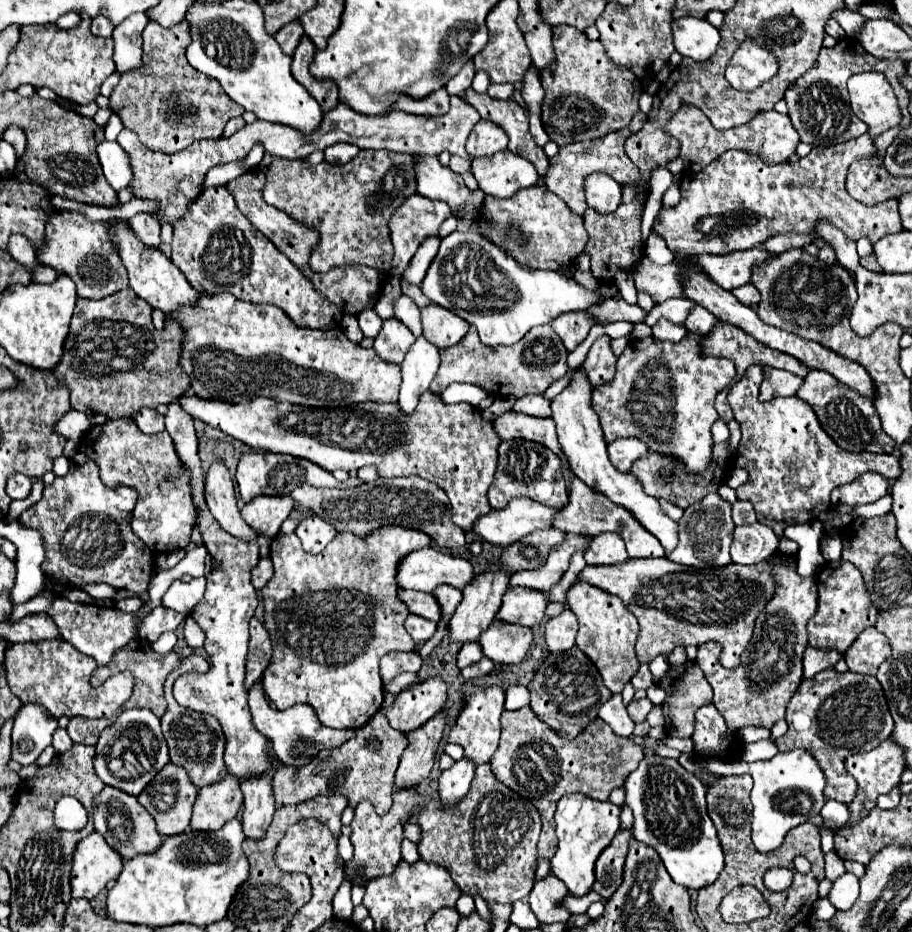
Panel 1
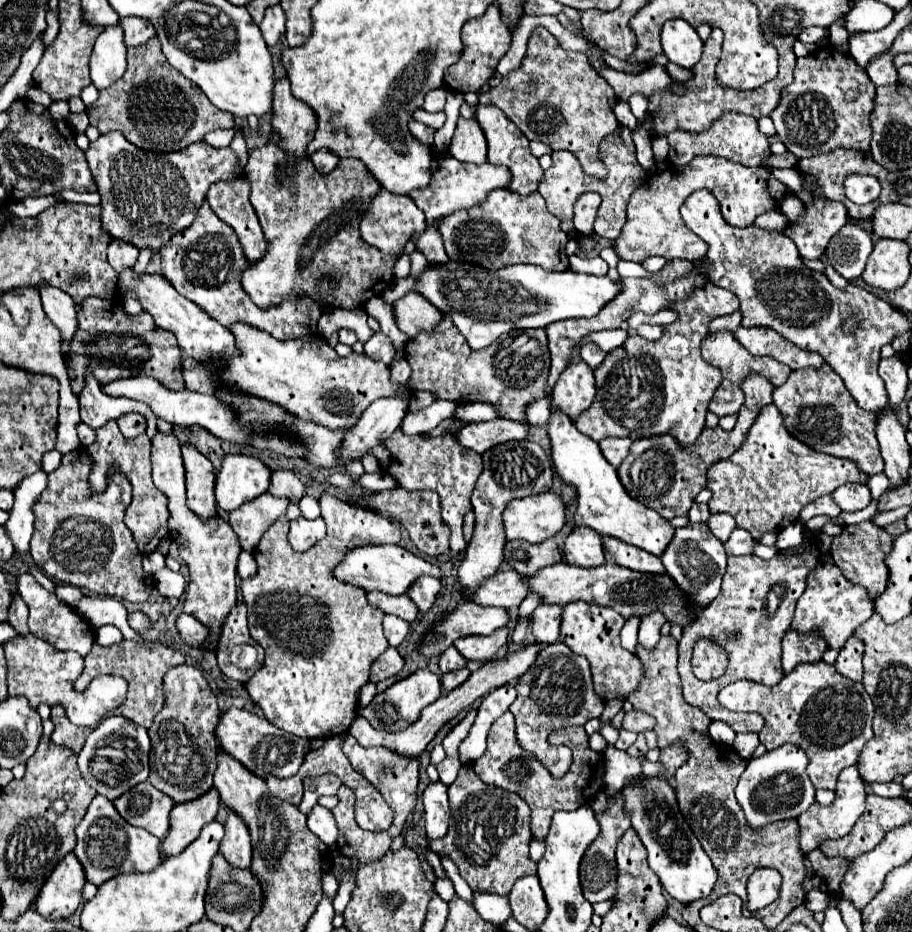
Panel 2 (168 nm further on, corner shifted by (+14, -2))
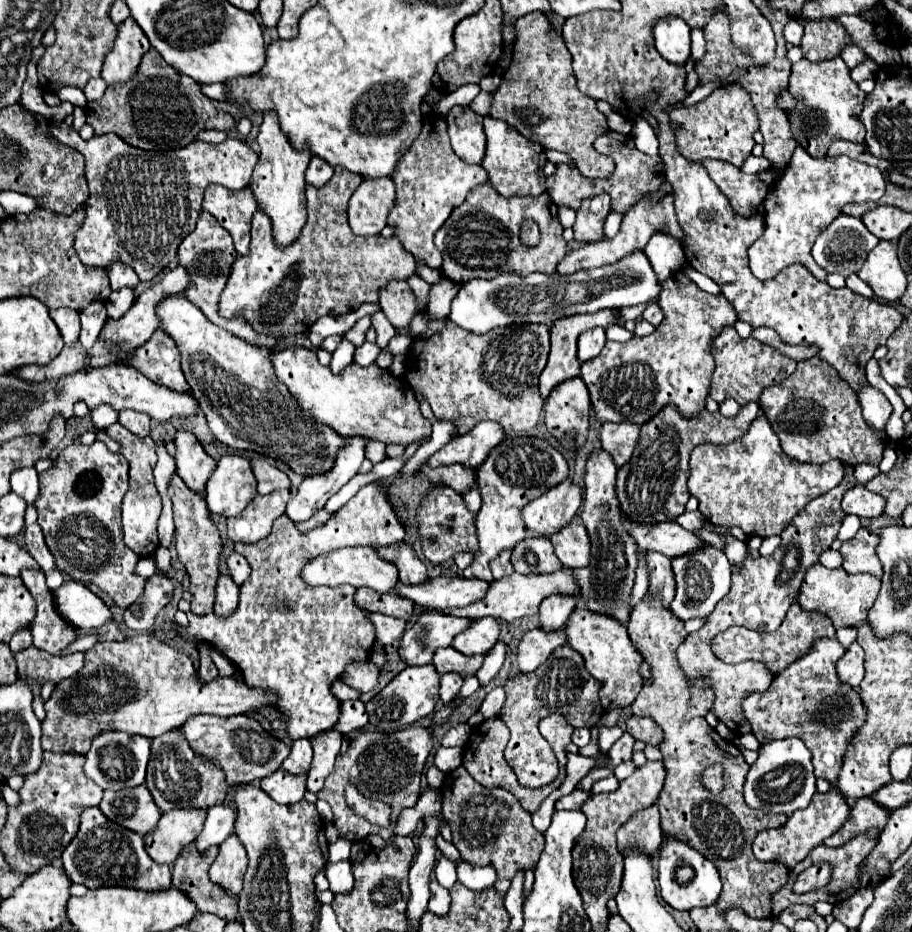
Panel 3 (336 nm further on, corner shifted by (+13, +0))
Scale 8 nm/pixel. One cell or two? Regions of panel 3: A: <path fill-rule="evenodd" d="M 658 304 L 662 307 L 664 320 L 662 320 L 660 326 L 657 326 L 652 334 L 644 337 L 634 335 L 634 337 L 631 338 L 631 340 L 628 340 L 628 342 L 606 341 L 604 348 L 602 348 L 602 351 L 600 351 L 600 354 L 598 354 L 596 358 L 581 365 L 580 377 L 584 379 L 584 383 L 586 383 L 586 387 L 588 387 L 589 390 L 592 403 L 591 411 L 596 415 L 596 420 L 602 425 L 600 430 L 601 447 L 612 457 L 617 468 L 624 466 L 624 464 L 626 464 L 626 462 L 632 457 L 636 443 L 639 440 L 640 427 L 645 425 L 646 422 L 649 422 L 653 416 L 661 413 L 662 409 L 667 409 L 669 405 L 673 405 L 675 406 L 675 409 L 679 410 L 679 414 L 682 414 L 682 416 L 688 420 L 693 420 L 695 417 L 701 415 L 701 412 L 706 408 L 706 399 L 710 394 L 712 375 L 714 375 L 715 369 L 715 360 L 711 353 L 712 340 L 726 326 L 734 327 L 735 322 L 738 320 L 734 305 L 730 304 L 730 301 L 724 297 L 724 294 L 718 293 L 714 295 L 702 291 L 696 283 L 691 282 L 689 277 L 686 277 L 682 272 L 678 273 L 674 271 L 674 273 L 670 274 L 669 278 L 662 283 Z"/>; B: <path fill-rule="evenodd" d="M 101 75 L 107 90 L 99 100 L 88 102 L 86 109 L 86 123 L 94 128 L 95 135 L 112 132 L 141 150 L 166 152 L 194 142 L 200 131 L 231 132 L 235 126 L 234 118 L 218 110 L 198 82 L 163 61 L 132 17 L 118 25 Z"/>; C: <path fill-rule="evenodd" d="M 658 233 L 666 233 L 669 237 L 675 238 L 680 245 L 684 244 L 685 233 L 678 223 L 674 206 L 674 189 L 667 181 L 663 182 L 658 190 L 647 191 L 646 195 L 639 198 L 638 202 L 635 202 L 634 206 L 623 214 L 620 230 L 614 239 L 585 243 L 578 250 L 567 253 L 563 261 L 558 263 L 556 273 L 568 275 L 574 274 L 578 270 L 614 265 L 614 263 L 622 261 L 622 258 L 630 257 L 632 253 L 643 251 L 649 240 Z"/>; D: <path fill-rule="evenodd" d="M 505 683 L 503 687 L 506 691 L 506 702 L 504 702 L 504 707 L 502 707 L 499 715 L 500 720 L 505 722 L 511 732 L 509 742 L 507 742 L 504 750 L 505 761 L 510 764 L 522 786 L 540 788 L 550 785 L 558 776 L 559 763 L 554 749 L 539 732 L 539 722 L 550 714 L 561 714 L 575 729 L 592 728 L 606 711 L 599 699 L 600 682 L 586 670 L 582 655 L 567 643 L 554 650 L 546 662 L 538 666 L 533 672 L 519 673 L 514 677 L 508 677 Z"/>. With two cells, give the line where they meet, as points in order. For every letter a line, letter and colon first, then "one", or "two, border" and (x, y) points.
A: two, border (601, 424), (604, 421), (632, 421), (639, 427)
B: two, border (151, 47), (141, 56), (135, 72), (128, 79), (107, 85)
C: one
D: one

